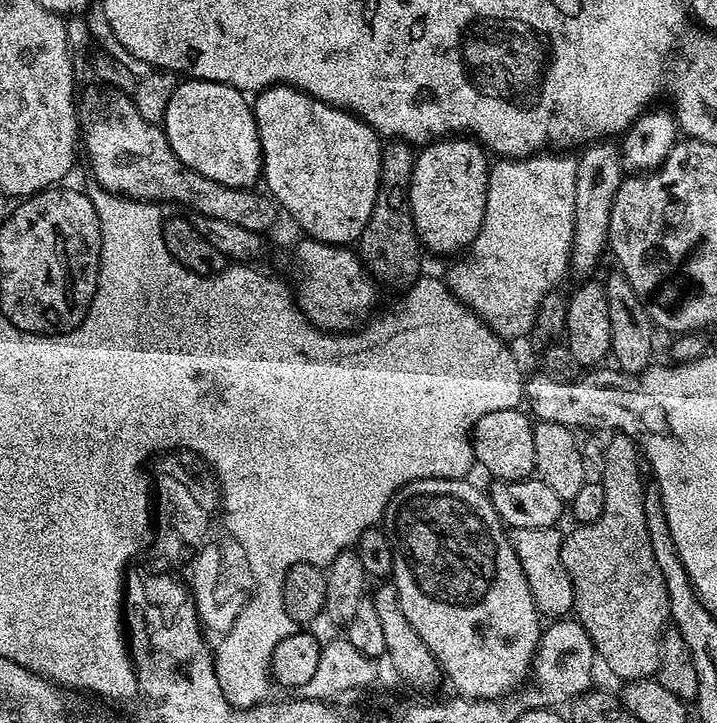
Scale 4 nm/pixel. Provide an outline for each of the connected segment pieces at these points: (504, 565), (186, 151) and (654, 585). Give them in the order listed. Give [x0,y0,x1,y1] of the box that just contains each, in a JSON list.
[[386,478,542,700],[162,78,264,188],[560,432,669,682]]

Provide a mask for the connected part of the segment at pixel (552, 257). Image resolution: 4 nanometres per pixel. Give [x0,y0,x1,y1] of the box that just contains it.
[446,154,576,337]

